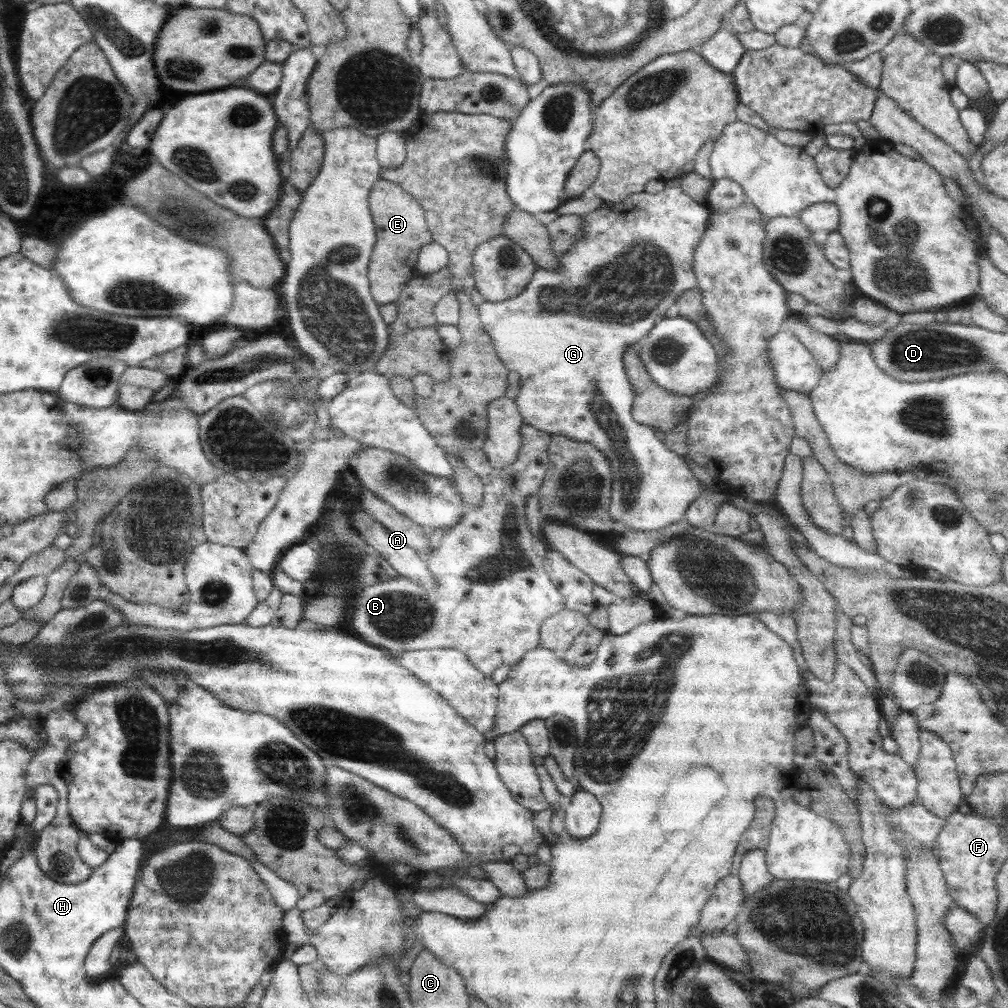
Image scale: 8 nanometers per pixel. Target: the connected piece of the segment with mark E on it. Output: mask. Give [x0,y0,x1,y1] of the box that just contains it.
[367,178,432,305]

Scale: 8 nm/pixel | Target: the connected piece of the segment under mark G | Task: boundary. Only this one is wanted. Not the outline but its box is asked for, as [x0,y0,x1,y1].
[477,186,711,530]

